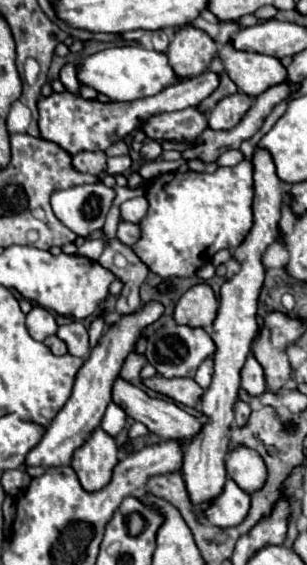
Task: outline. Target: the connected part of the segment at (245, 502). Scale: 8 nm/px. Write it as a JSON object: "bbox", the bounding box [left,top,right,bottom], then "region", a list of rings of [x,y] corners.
{"bbox":[203,478,251,528],"region":[[[227,478],[223,492],[205,506],[203,518],[219,528],[237,526],[247,516],[249,504],[251,504],[249,494],[241,490],[231,478]]]}

